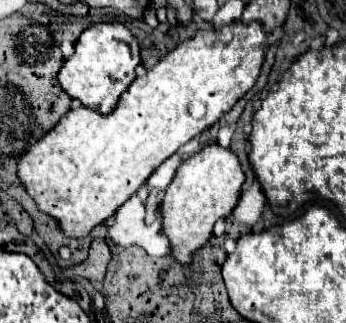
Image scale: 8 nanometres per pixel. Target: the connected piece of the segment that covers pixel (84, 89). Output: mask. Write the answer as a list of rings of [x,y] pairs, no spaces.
[[[118,21],[94,23],[76,41],[74,55],[64,61],[58,71],[58,81],[68,95],[80,99],[84,107],[108,113],[116,107],[118,97],[134,81],[136,67],[140,65],[140,45],[132,31]]]

